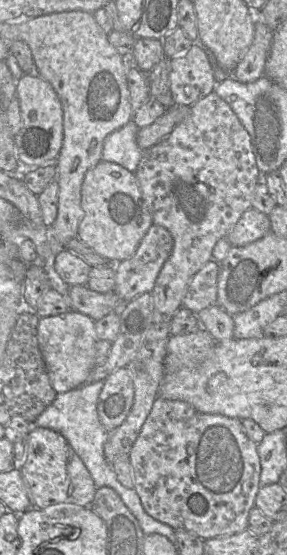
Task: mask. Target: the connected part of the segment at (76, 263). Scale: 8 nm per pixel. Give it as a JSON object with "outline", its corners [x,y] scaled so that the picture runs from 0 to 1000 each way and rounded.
{"outline":[[[223,447],[192,461],[185,483],[202,506],[237,519],[300,514],[317,479],[279,461]]]}

